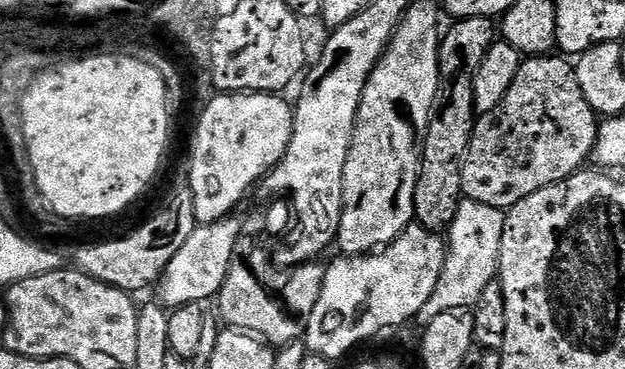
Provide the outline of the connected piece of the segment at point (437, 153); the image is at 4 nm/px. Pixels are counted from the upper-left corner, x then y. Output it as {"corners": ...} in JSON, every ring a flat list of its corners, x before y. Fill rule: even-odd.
{"corners":[[460,18,450,31,441,35,438,44,438,95,430,110,430,122,420,146,420,169,414,216,417,225,425,230,442,232,456,216,456,208,463,201,462,160,474,131,476,115,472,100,472,80,480,60,496,41,496,22,493,18]]}

